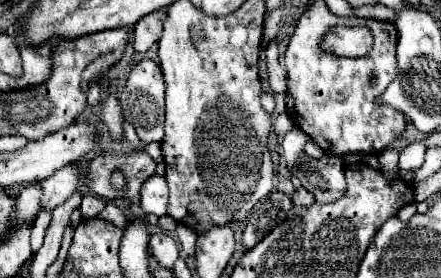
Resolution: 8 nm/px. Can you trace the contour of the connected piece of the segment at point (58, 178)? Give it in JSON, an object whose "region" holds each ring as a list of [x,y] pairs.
{"region":[[[66,165],[64,169],[50,175],[50,179],[42,181],[42,197],[40,197],[40,211],[52,211],[56,205],[64,203],[74,191],[80,187],[82,169],[76,165]]]}

